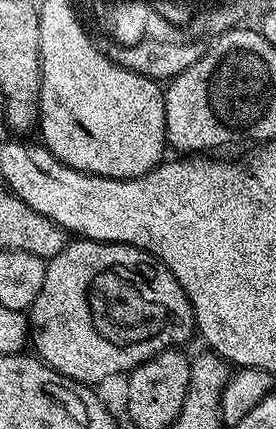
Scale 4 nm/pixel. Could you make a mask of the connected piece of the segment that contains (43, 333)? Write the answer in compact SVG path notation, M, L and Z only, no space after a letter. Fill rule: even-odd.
M70 241L54 258L48 259L43 276L43 288L39 288L39 296L35 296L27 317L31 327L31 346L34 346L33 350L39 355L40 360L55 372L59 372L73 381L86 384L96 384L95 382L101 382L104 378L111 377L112 374L123 373L122 375L124 375L126 372L131 372L136 366L142 366L144 362L151 360L157 354L162 354L164 350L180 347L182 345L180 342L187 341L195 334L193 309L173 273L165 267L161 259L156 258L149 251L140 250L137 246L125 246L121 242Z

